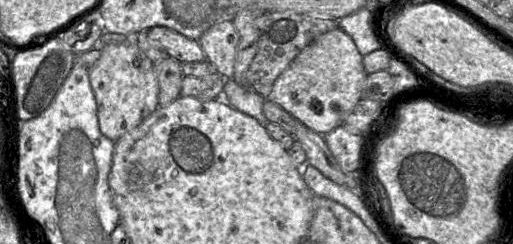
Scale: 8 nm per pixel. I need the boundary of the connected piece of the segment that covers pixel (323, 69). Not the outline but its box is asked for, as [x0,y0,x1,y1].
[266,28,367,135]

